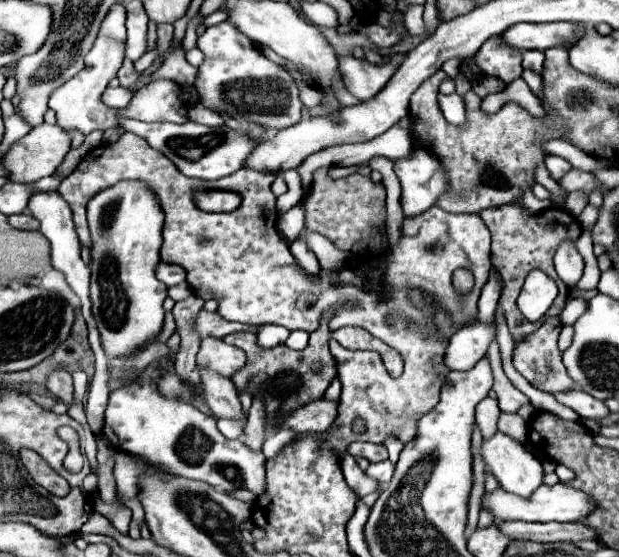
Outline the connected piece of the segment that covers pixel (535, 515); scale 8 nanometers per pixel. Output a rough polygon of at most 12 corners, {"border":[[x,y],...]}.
{"border":[[541,484],[531,498],[483,496],[497,520],[579,522],[597,502],[577,488]]}

